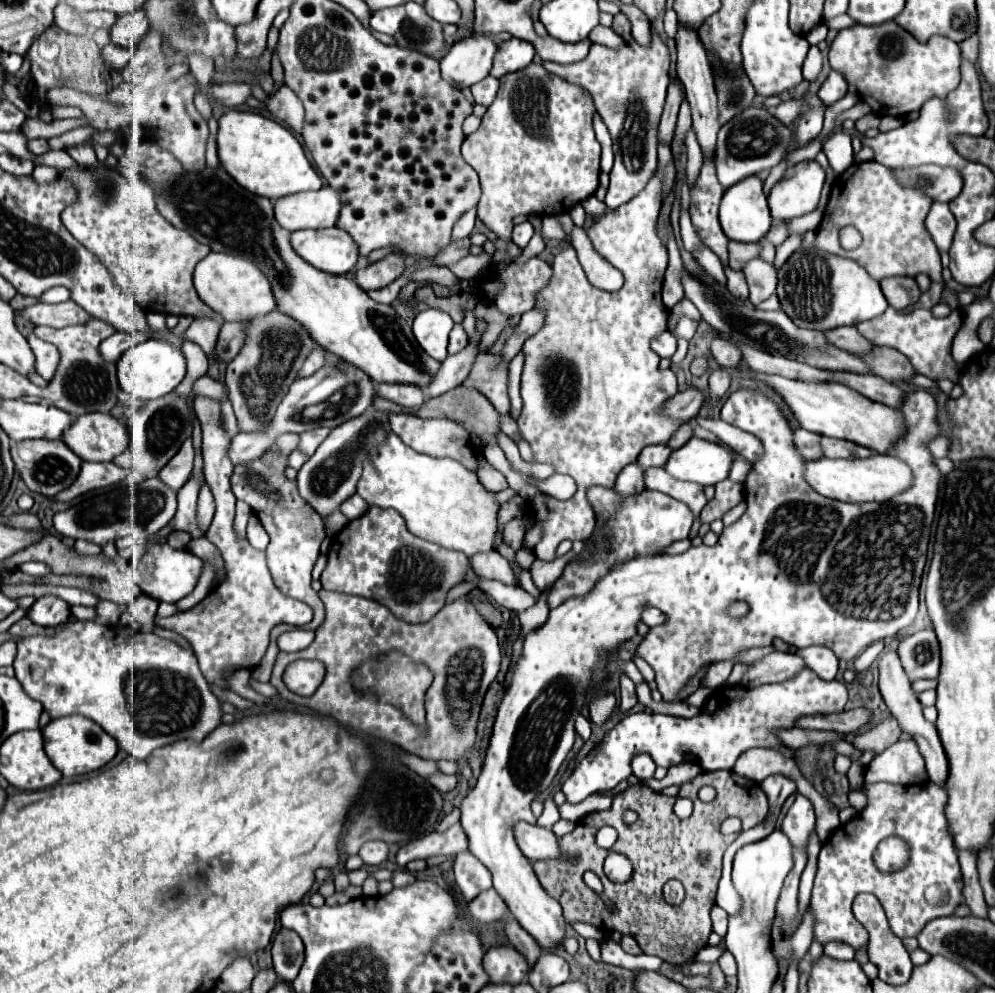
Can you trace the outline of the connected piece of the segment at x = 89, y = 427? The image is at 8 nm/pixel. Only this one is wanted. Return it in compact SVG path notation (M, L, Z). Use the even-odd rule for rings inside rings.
M88 413L64 433L64 443L82 461L112 461L128 447L128 429L110 413Z

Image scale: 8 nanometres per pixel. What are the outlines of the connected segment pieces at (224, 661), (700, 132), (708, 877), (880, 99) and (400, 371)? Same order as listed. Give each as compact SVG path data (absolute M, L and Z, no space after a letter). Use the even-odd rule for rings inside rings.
M196 395L194 409L200 419L202 437L204 437L202 441L204 475L216 501L214 521L210 529L206 531L208 533L206 539L212 541L220 549L224 567L226 567L226 577L196 607L188 611L180 611L172 617L156 617L154 623L158 627L176 631L182 637L186 637L192 643L192 649L198 657L204 677L220 689L230 689L228 675L238 669L252 669L262 661L270 643L270 631L278 623L306 625L312 621L312 609L310 605L304 605L302 601L284 597L284 593L280 593L272 581L270 569L266 565L266 551L254 549L248 543L248 539L240 537L234 531L236 497L230 489L230 477L232 477L234 467L226 455L230 439L220 427L220 403L214 399Z
M678 29L676 35L676 47L678 47L678 79L686 87L686 99L692 107L692 121L694 121L694 131L698 137L698 143L704 153L714 153L716 147L716 133L720 129L718 123L718 109L716 109L716 91L714 91L714 75L706 59L706 49L698 39L698 33L692 29Z
M704 771L682 783L678 795L694 801L694 813L688 819L678 819L674 815L674 797L666 797L648 787L630 787L614 797L610 811L586 815L576 823L576 829L570 835L560 839L562 857L534 863L538 881L554 899L560 901L568 923L586 921L606 931L628 933L638 941L642 953L656 955L672 965L684 965L692 961L696 953L708 945L708 937L712 933L710 909L714 907L716 899L714 895L720 879L722 855L726 847L738 837L736 833L722 835L722 821L728 817L738 817L742 819L742 829L746 831L762 823L768 813L768 799L760 785L750 779L742 779L734 771ZM702 785L712 785L716 789L716 799L712 803L698 799L698 789ZM624 809L634 809L640 815L640 819L630 827L622 827ZM602 825L610 825L618 831L618 841L614 843L612 851L622 853L632 861L634 873L626 883L614 883L604 875L602 865L610 851L600 849L594 843L596 831ZM700 855L708 855L708 859L704 861ZM568 857L576 859L568 861ZM586 871L594 871L602 879L602 895L596 895L592 889L588 889L583 879ZM670 879L678 879L686 889L686 897L680 907L668 905L662 897L662 887ZM605 898L613 903L612 909L606 905Z
M886 21L882 25L854 25L838 31L830 45L828 61L832 69L840 71L858 89L860 99L870 105L872 113L906 117L928 99L944 99L958 87L962 57L958 43L948 37L934 35L928 43L920 43L896 21Z
M206 167L200 173L182 173L166 191L156 193L156 205L166 221L184 229L212 251L256 259L258 267L272 283L278 311L296 319L320 347L360 367L372 381L414 383L424 389L438 371L440 363L420 349L414 341L412 327L398 313L394 329L392 305L372 301L368 293L346 279L346 275L332 275L306 263L292 249L290 231L278 225L272 201L240 187L222 167Z

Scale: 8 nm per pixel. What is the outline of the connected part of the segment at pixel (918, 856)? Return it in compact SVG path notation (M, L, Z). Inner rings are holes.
M930 781L920 785L868 783L860 785L858 791L868 797L868 805L832 833L818 857L810 909L814 915L814 941L820 945L830 941L846 943L854 949L868 945L868 931L852 913L852 901L858 893L876 893L884 905L890 929L900 939L916 937L936 917L952 915L962 899L958 851L944 813L946 791ZM890 835L898 835L908 843L910 859L902 871L882 873L874 865L874 851Z

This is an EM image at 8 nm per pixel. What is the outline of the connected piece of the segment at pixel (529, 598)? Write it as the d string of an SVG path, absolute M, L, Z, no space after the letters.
M468 565L468 571L464 575L464 581L474 581L476 587L482 589L486 595L490 595L498 605L502 605L502 607L506 607L510 611L516 611L516 613L522 613L522 611L530 609L538 601L538 597L530 595L522 587L510 587L510 585L504 585L500 581L476 577L472 565Z

